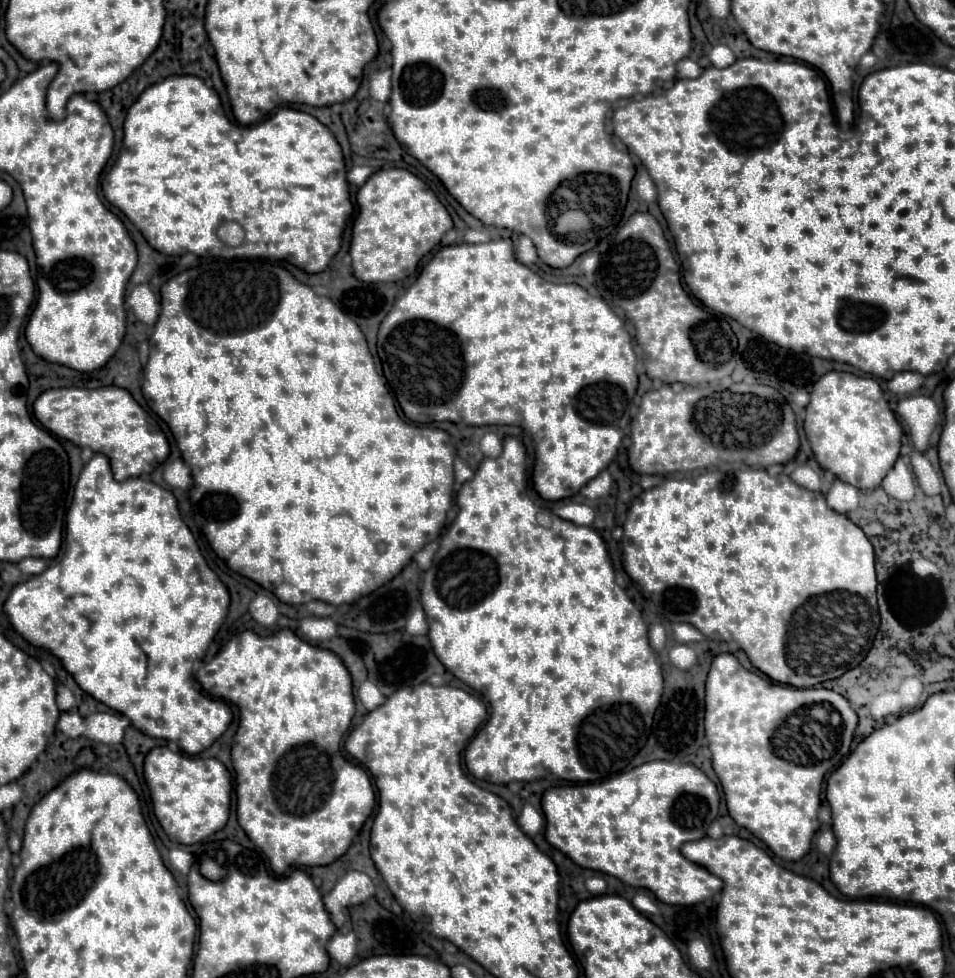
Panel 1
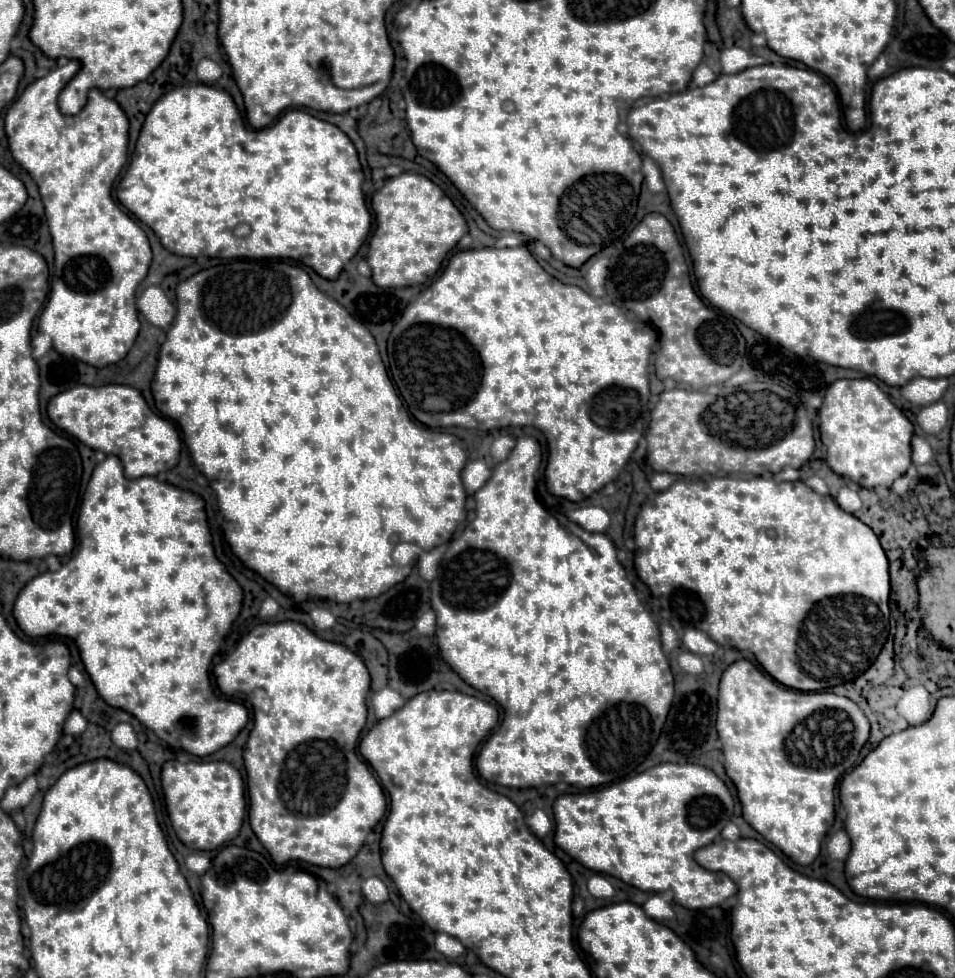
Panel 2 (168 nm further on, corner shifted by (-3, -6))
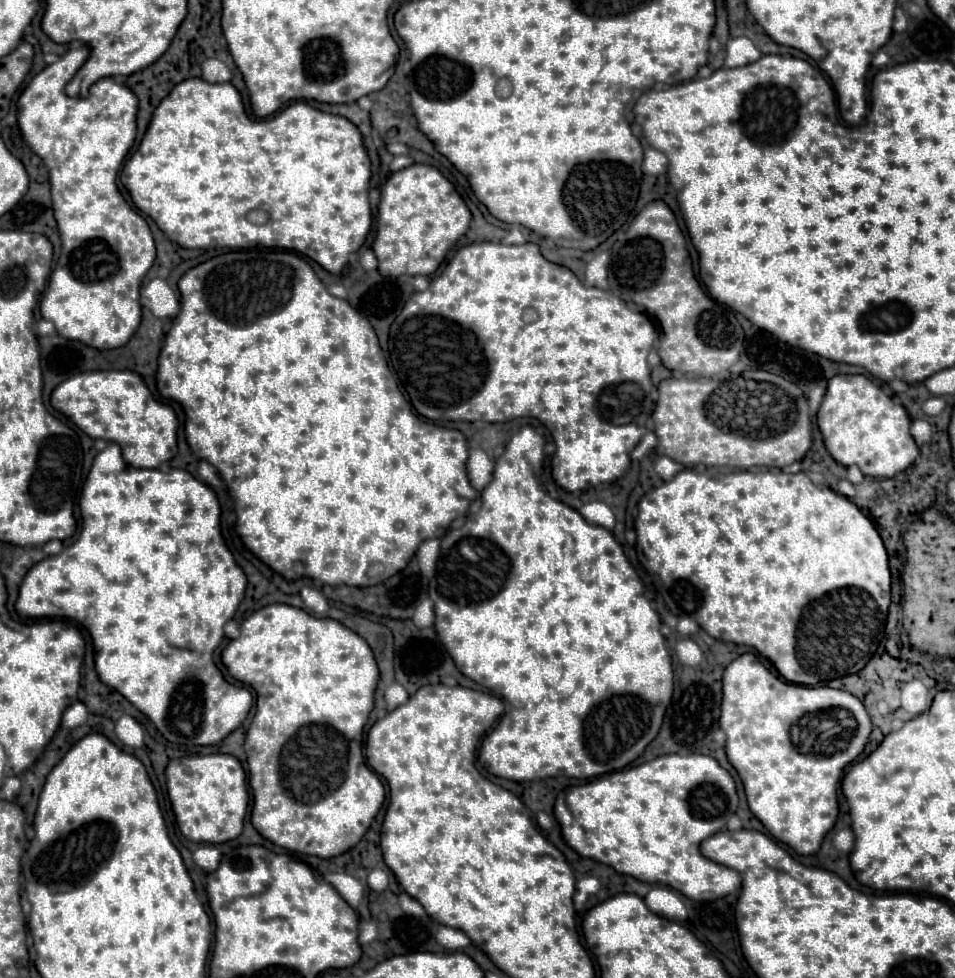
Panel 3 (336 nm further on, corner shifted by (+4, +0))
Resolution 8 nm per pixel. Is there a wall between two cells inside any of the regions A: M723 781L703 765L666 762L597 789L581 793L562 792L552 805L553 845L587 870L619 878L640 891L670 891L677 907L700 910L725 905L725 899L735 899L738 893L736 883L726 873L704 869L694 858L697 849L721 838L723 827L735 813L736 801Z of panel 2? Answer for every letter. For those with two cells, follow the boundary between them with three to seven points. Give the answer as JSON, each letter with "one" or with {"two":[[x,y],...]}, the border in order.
{"A":"one"}

